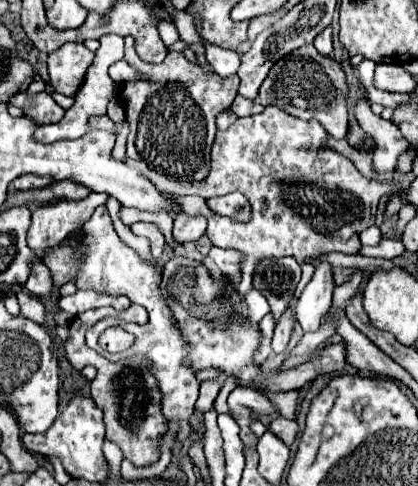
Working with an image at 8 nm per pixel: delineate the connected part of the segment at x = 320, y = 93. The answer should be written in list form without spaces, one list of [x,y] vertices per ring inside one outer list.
[[[305,45],[277,61],[259,89],[263,105],[275,105],[299,119],[317,119],[329,135],[345,139],[347,135],[347,81],[341,65],[333,57],[323,57],[313,45]]]

